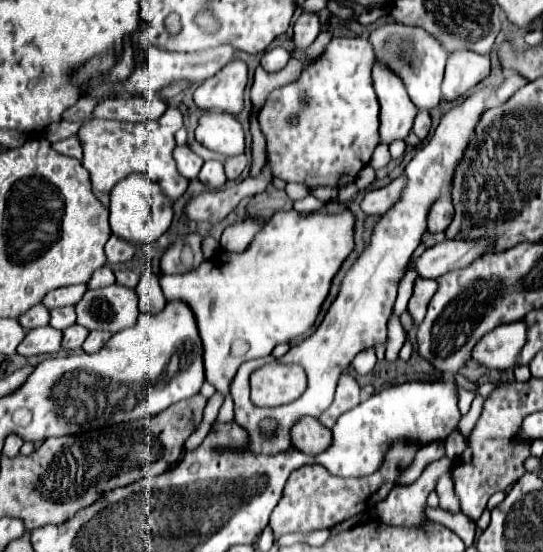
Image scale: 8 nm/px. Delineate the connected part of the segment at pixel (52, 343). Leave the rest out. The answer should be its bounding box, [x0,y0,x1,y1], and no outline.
[18,326,62,356]

